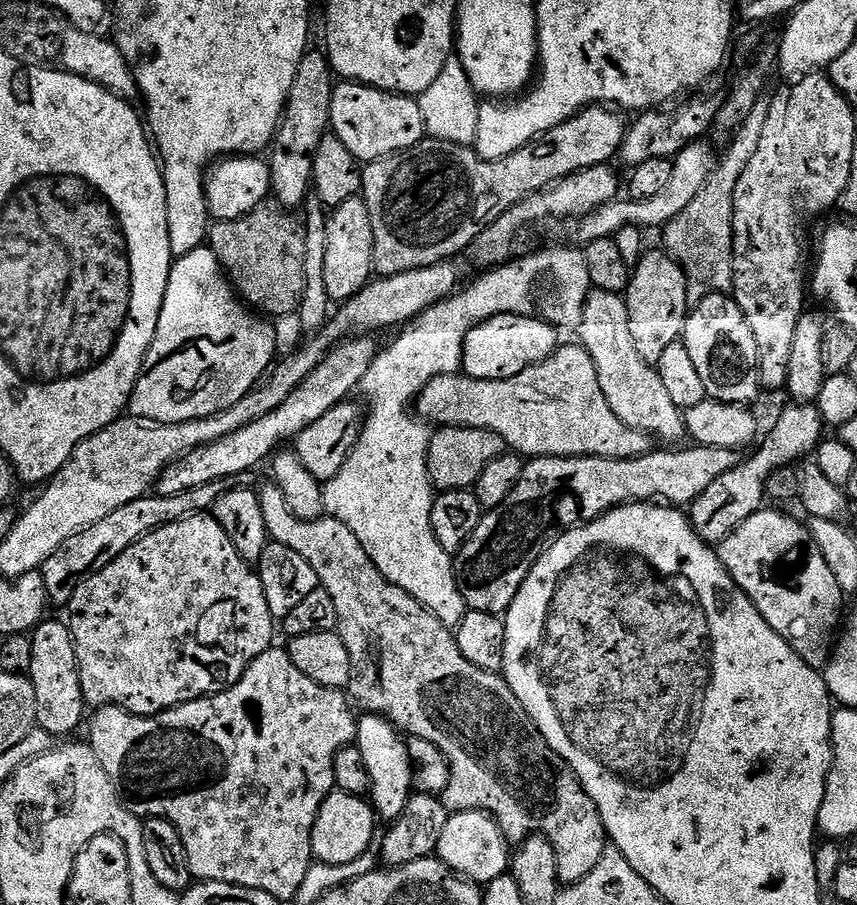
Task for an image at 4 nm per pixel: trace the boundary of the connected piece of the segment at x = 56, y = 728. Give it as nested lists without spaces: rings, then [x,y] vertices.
[[[45,619],[31,633],[34,662],[30,662],[30,670],[26,673],[36,695],[36,723],[54,736],[66,736],[86,720],[86,705],[82,682],[78,678],[74,638],[71,627],[61,620]]]

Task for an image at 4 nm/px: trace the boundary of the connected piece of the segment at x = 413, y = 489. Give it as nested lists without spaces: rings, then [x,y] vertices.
[[[579,247],[544,248],[533,256],[513,259],[480,274],[469,288],[461,287],[455,294],[430,306],[416,319],[409,320],[399,329],[400,337],[385,352],[384,349],[377,351],[358,389],[359,395],[364,395],[363,403],[366,405],[364,428],[342,470],[338,470],[338,474],[324,484],[325,513],[350,526],[350,530],[354,530],[354,538],[362,542],[366,554],[370,554],[374,566],[378,566],[382,575],[394,586],[406,590],[406,594],[433,612],[450,630],[456,629],[462,622],[466,605],[458,590],[453,557],[441,546],[432,529],[434,485],[428,477],[428,447],[433,429],[414,414],[412,407],[419,392],[435,376],[454,376],[461,371],[462,346],[466,342],[466,334],[470,334],[475,324],[503,312],[532,314],[537,311],[536,279],[540,279],[545,288],[538,309],[540,319],[553,326],[579,325],[584,302],[589,292],[593,291],[590,270]]]

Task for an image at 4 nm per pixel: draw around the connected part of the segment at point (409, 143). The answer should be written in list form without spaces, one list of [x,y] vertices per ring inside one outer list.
[[[340,82],[333,87],[330,128],[342,146],[361,162],[381,160],[383,156],[414,148],[426,136],[422,110],[413,97],[355,82]]]

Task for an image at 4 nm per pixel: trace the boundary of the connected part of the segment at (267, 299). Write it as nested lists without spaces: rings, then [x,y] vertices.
[[[265,202],[242,218],[213,223],[206,240],[218,262],[224,267],[224,275],[228,277],[245,305],[251,306],[257,313],[267,314],[272,318],[290,315],[299,309],[302,290],[306,286],[306,238],[299,215],[283,208],[280,203]]]

